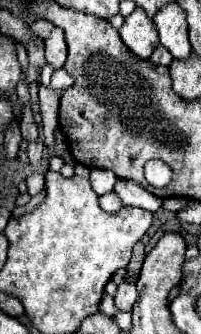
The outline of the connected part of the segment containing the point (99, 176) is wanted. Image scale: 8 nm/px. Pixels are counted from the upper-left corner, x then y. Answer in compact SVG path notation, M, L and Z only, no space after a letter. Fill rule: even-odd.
M91 169L90 182L98 196L114 190L117 176L111 170Z

